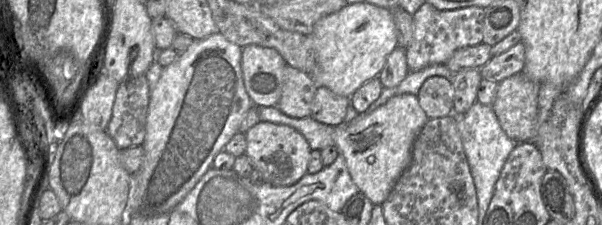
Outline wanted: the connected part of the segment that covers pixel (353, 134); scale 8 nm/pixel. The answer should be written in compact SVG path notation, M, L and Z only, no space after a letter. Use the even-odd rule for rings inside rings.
M404 93L391 97L373 112L335 126L334 145L345 160L353 182L370 201L382 204L393 186L409 167L413 145L420 130L428 120L417 95Z

